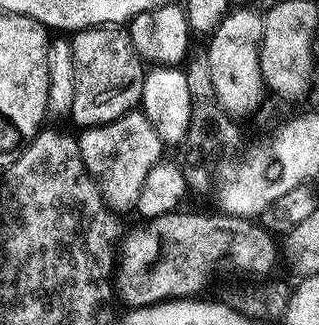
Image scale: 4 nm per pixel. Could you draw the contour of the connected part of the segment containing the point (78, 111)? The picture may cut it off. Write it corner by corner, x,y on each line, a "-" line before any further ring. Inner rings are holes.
96,25
94,29
79,29
72,34
71,44
75,67
71,121
80,127
106,125
140,106
147,69
131,43
128,28

